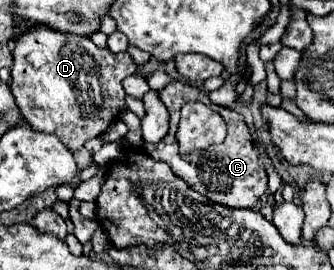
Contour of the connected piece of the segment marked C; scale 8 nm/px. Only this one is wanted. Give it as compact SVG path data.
M223 106L215 108L227 124L227 138L221 146L209 146L205 148L205 152L191 152L191 154L179 154L179 158L183 158L189 164L195 164L201 172L197 182L191 186L193 190L197 190L199 194L203 194L205 198L219 202L223 206L233 206L233 208L251 208L253 204L259 202L259 198L265 194L267 190L267 170L261 164L253 142L251 142L251 132L247 128L247 124L243 122L243 116L227 110Z

